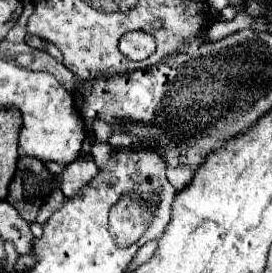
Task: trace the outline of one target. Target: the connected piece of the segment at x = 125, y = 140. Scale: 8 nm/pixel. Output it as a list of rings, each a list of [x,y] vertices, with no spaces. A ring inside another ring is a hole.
[[[115,131],[113,135],[111,135],[111,139],[109,139],[109,145],[113,147],[113,149],[117,149],[117,147],[135,147],[135,141],[133,141],[133,137],[131,135],[127,135],[127,133],[123,133],[123,131]]]

